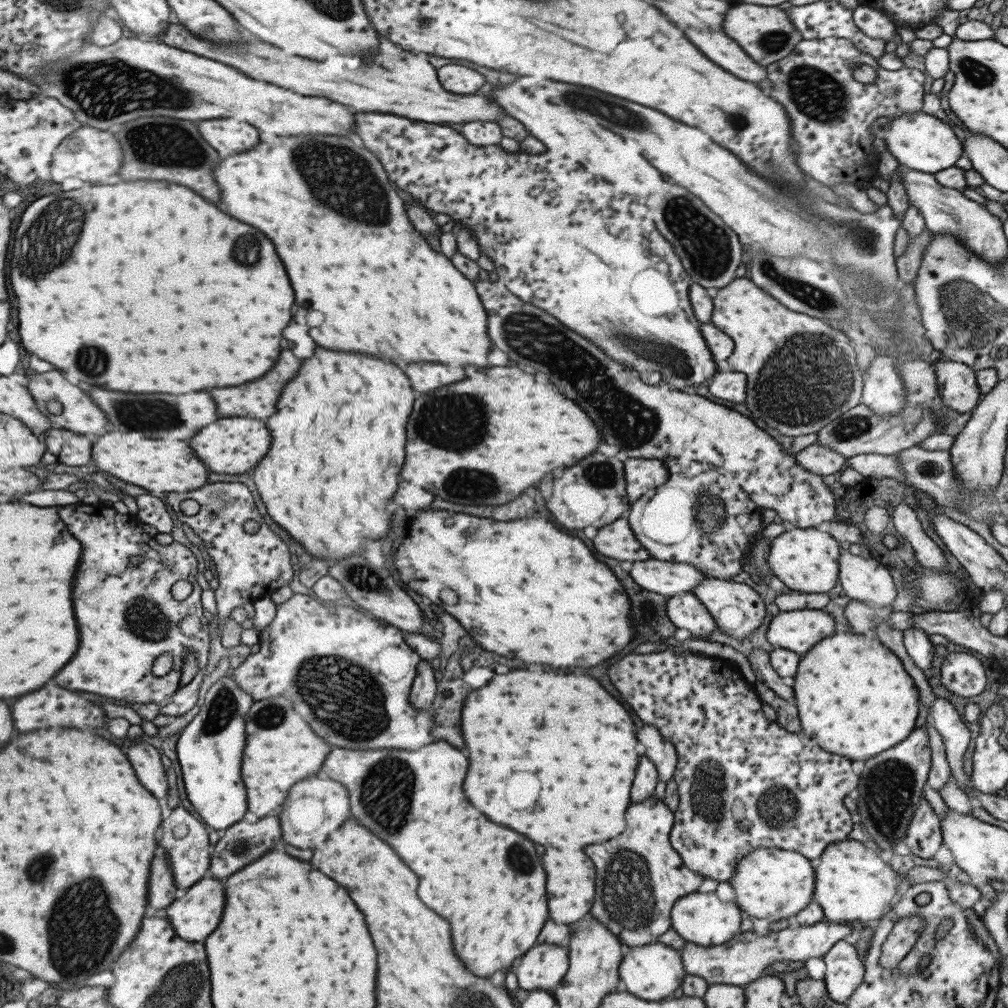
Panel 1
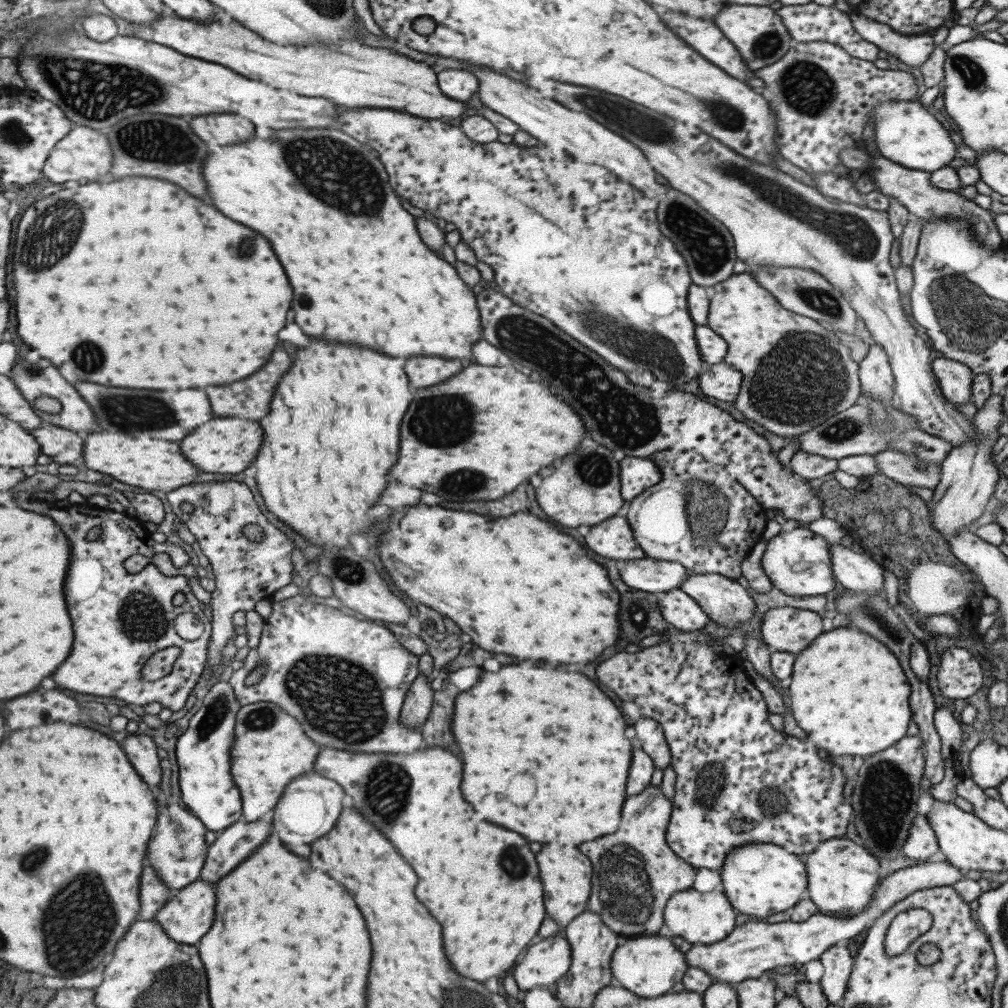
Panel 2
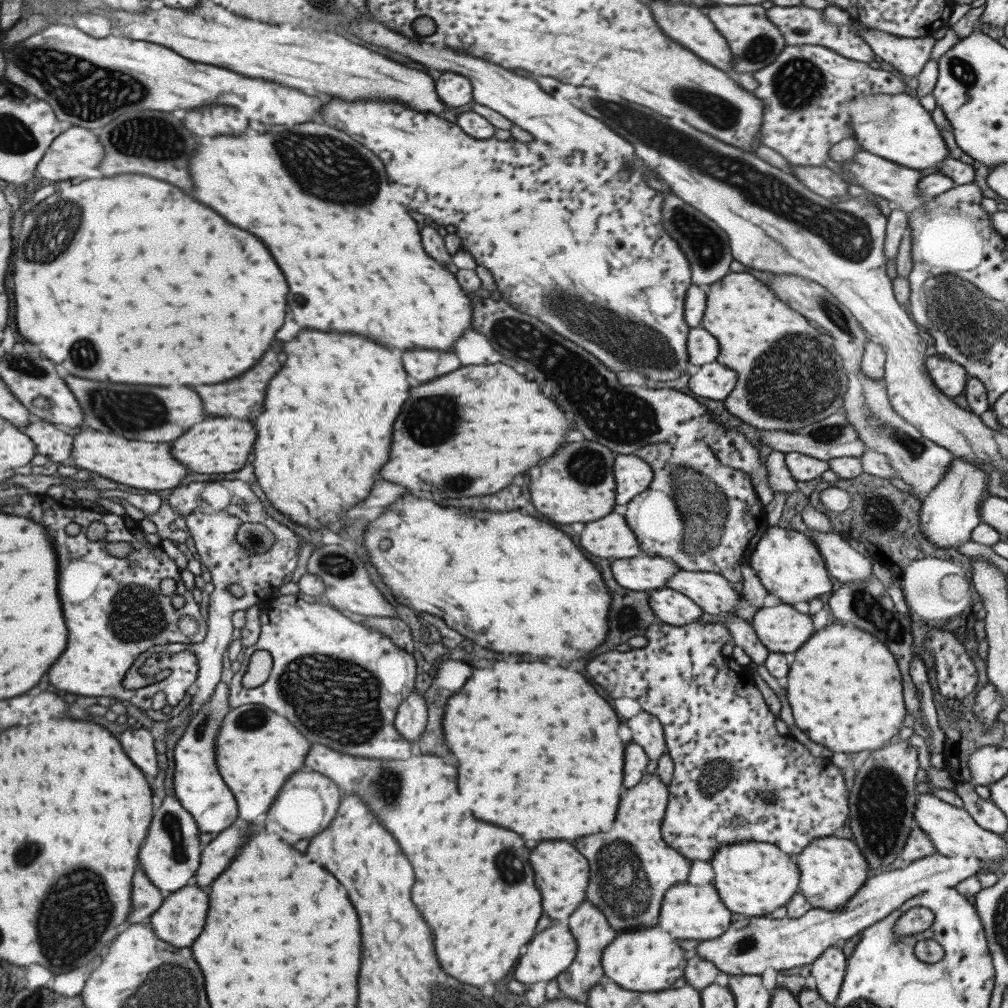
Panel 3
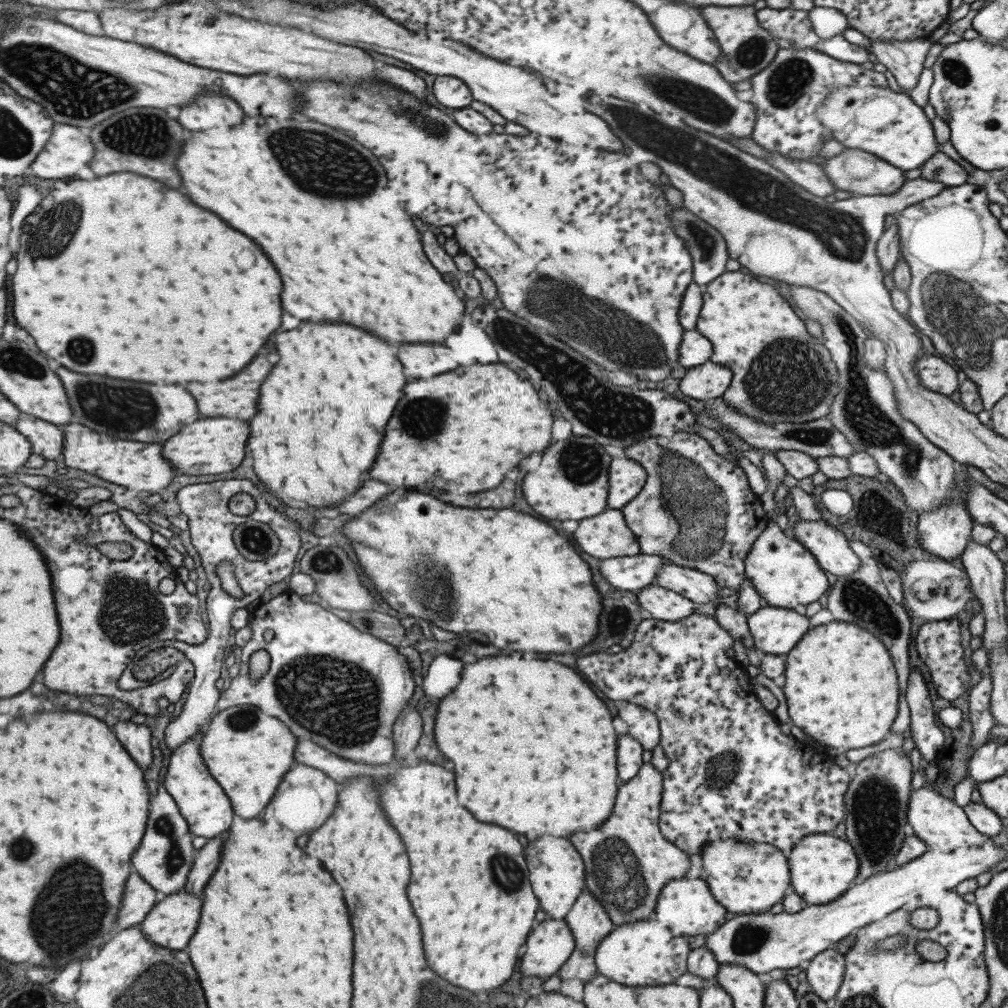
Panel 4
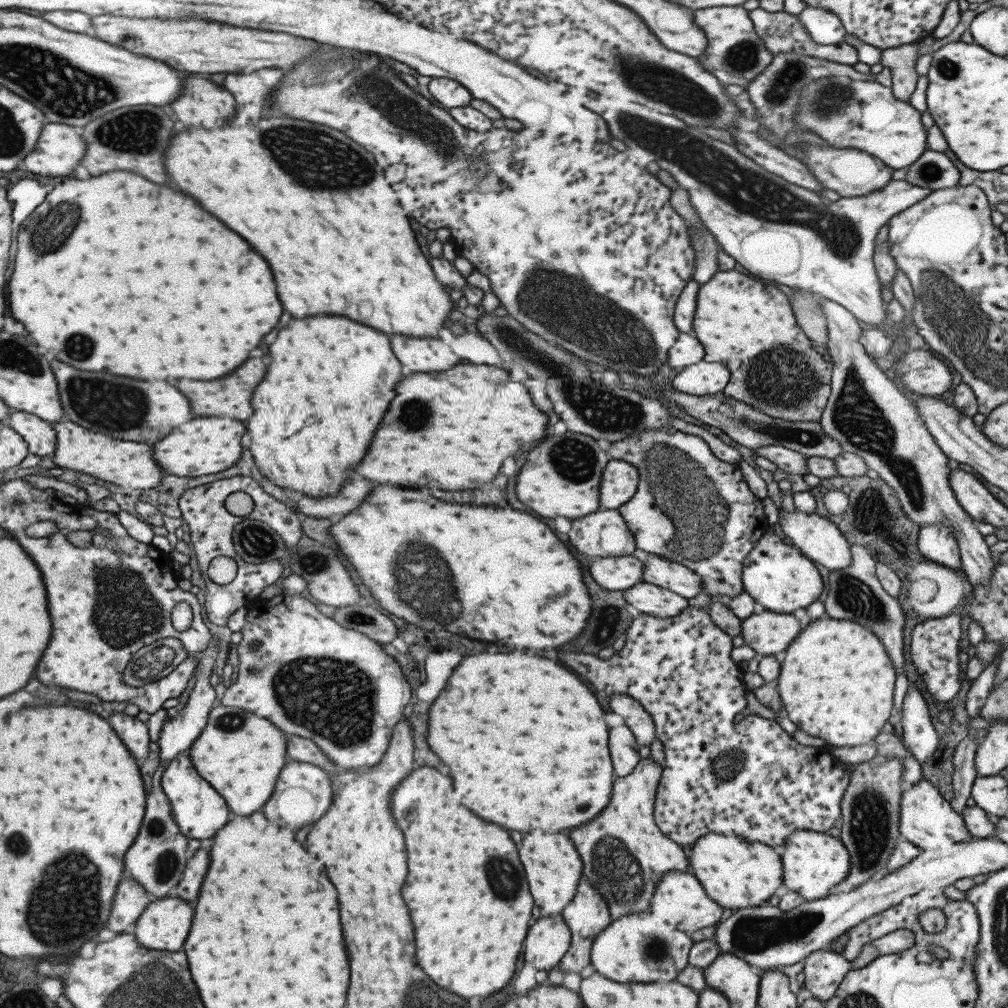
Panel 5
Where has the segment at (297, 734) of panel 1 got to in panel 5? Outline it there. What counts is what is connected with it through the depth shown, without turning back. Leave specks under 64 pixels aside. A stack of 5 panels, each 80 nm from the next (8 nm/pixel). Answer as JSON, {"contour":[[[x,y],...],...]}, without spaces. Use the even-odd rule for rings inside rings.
{"contour":[[[215,704],[201,734],[186,751],[194,771],[221,794],[228,810],[247,816],[261,808],[273,792],[280,768],[287,762],[287,735],[248,710]]]}

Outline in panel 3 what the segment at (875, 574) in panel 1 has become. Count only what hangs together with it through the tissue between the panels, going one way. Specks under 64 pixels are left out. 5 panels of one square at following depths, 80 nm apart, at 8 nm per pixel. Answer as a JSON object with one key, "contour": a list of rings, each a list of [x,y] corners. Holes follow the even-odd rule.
{"contour":[[[804,531],[809,536],[823,559],[830,577],[841,583],[864,581],[871,574],[871,558],[853,550],[838,533]]]}

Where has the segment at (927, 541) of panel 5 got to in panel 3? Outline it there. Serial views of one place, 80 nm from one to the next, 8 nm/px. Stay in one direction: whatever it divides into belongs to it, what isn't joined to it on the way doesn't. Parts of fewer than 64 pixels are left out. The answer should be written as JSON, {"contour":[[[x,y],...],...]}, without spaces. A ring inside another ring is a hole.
{"contour":[[[953,456],[944,477],[921,500],[919,528],[922,535],[937,548],[957,549],[970,539],[973,527],[980,523],[978,508],[981,499],[987,494],[986,476],[969,461]]]}

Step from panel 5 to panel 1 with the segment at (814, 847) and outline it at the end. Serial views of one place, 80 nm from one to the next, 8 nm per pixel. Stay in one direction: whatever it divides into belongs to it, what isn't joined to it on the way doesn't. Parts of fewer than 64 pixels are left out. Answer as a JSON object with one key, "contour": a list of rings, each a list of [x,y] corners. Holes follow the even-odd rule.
{"contour":[[[853,839],[840,840],[827,844],[821,856],[814,863],[814,887],[812,900],[821,907],[823,916],[827,921],[835,924],[851,926],[865,926],[869,920],[879,920],[880,916],[888,911],[891,898],[895,894],[895,887],[899,884],[899,876],[881,858],[875,854],[874,849]]]}

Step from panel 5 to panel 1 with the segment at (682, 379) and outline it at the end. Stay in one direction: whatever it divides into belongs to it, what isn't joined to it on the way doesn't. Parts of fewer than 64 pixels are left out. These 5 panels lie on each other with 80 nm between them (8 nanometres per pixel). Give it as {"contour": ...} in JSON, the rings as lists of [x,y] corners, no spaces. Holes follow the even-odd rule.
{"contour":[[[717,369],[717,372],[708,378],[706,392],[715,398],[739,404],[745,398],[745,379],[739,372]]]}

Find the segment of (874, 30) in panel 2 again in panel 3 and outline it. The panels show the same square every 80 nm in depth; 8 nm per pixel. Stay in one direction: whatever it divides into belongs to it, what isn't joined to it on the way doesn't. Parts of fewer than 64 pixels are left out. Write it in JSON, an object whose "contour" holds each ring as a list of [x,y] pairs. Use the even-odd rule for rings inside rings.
{"contour":[[[858,22],[856,27],[859,37],[870,46],[877,60],[890,64],[901,77],[916,77],[930,58],[934,45],[931,36],[909,39],[865,28]]]}

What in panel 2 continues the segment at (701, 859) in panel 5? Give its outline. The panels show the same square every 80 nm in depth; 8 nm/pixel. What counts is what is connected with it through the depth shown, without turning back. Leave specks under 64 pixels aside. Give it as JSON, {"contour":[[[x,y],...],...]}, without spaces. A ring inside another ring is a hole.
{"contour":[[[749,843],[735,848],[724,856],[719,876],[722,893],[734,910],[761,920],[770,914],[789,910],[801,896],[805,896],[808,883],[804,858],[787,853],[771,843]]]}

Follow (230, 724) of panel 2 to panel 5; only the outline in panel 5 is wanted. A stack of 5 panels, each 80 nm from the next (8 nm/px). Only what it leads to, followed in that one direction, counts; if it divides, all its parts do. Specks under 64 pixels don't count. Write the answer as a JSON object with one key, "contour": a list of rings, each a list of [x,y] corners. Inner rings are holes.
{"contour":[[[183,752],[180,756],[173,757],[165,767],[160,769],[159,785],[168,800],[172,818],[176,822],[178,831],[188,839],[196,838],[207,842],[227,822],[225,802],[219,793],[207,781],[201,779],[190,763],[189,754]]]}

